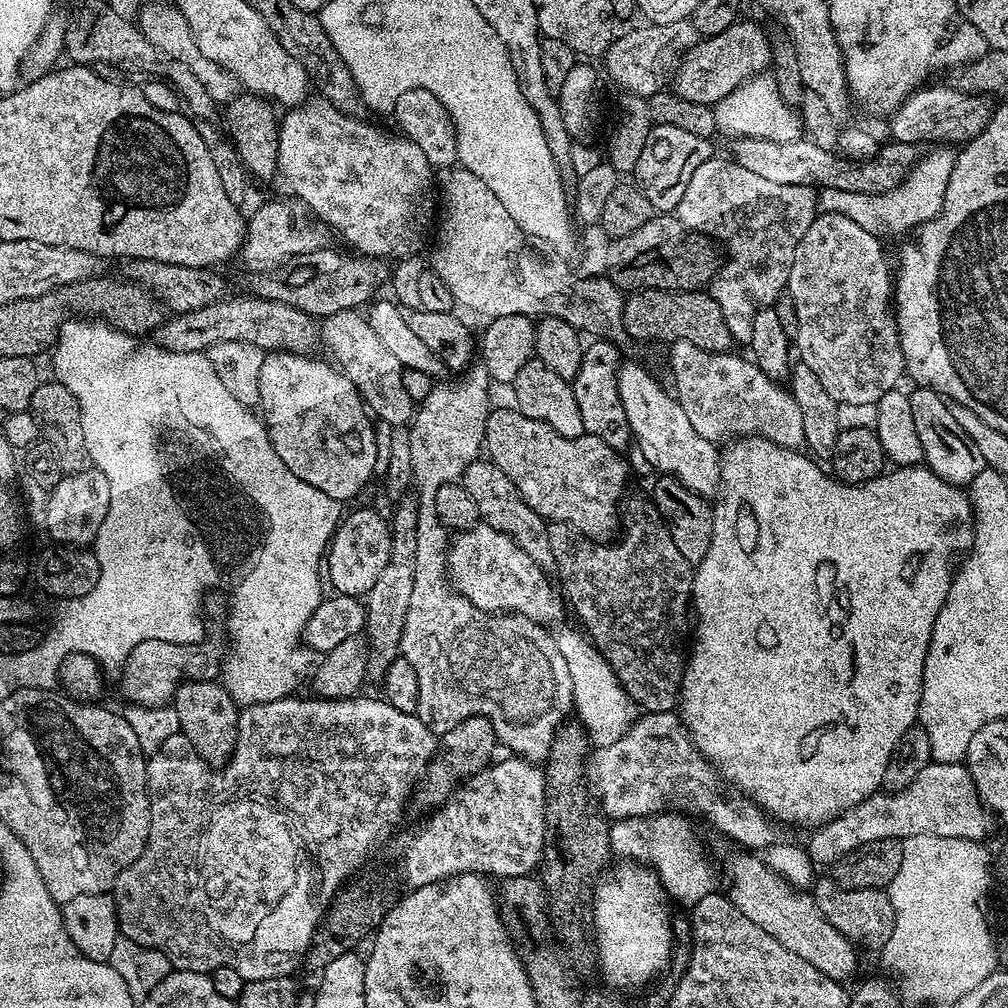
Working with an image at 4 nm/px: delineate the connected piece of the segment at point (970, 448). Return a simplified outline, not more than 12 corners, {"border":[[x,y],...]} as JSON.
{"border":[[934,388],[908,392],[923,463],[971,485],[984,457]]}

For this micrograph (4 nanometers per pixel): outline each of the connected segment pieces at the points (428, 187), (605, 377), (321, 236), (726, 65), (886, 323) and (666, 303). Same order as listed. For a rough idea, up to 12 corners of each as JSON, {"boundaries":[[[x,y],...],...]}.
{"boundaries":[[[327,102],[283,113],[279,175],[359,255],[419,253],[438,176]],[[611,339],[589,343],[571,381],[584,431],[630,444]],[[262,205],[246,228],[247,271],[262,272],[329,243],[297,205]],[[752,20],[701,39],[671,91],[714,106],[769,71],[772,40]],[[821,211],[794,250],[794,348],[841,406],[906,376],[876,234]],[[641,288],[622,328],[636,340],[685,340],[707,352],[734,344],[704,290]]]}

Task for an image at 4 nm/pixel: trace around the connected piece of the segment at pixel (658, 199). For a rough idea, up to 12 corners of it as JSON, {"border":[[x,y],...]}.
{"border":[[657,124],[634,171],[657,213],[713,159],[700,134]]}

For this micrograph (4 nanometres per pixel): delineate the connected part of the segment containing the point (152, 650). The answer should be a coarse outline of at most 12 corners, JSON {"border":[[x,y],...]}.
{"border":[[146,639],[122,668],[127,701],[171,703],[206,656],[189,643]]}

